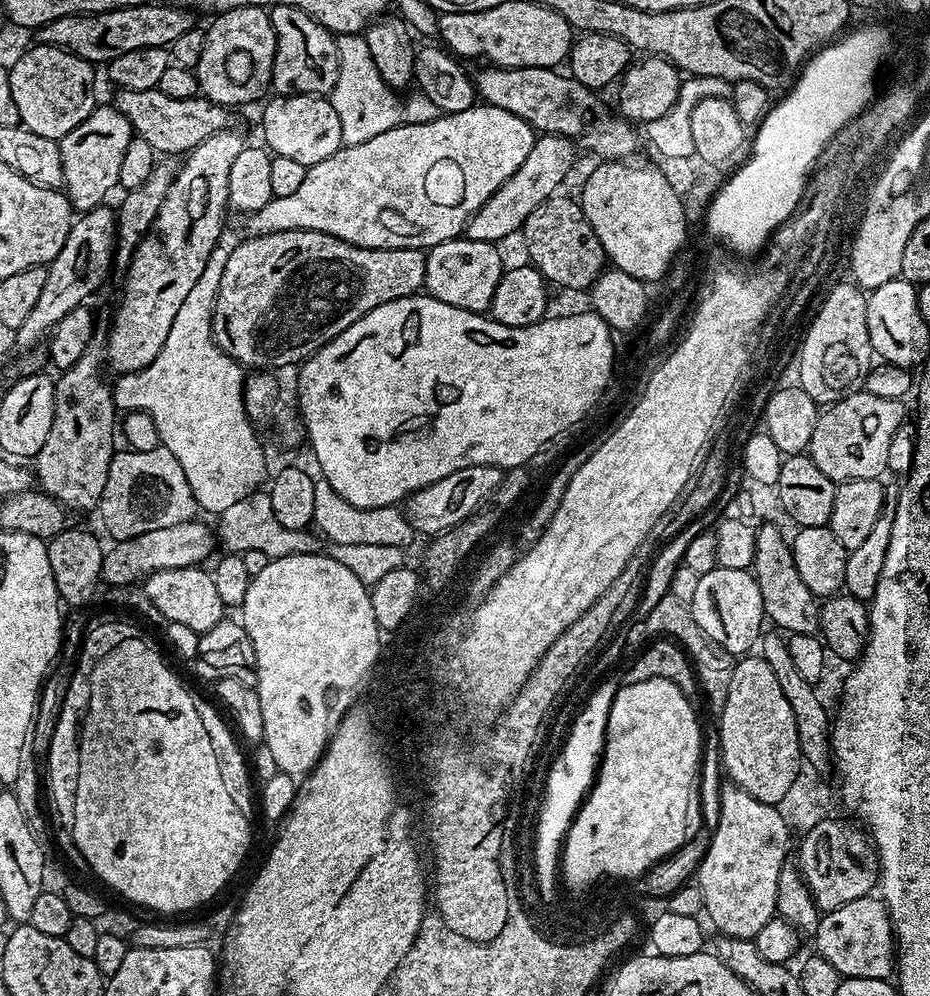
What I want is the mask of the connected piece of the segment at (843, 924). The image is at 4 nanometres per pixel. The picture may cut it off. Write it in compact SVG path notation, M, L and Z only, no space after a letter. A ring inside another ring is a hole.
M869 894L838 906L838 910L821 915L820 925L814 937L815 951L844 978L870 978L888 980L898 964L896 938L892 931L892 919L883 899Z

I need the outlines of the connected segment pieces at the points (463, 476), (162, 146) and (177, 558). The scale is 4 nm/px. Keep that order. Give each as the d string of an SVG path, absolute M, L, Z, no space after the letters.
M466 466L454 474L446 474L446 478L426 486L408 497L406 501L406 519L412 523L413 529L417 533L428 532L427 534L439 534L447 532L448 529L455 528L456 524L462 523L464 519L488 499L491 492L500 484L501 475L501 469L494 466Z
M159 88L148 89L145 92L126 89L117 91L116 94L116 109L128 119L133 133L146 138L146 142L150 142L150 146L157 154L187 154L194 146L198 146L198 142L210 138L210 134L218 134L218 130L222 130L229 123L229 109L200 94L185 100L169 98L168 95L162 94Z
M195 518L185 522L182 525L159 527L158 530L147 531L137 537L129 540L121 540L113 543L111 547L105 551L104 554L104 570L102 573L102 580L105 585L131 585L134 578L132 578L132 571L135 570L140 578L147 578L154 572L161 572L170 568L195 568L203 565L204 559L211 554L212 551L218 548L218 537L214 531L213 525L203 524L200 518Z

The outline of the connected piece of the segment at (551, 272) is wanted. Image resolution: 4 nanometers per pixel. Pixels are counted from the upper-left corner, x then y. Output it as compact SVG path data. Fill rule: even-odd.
M557 194L552 196L546 202L542 202L542 206L538 206L538 210L534 210L534 214L530 214L530 218L526 218L522 229L522 237L524 236L524 248L528 251L527 259L533 268L537 268L544 275L544 279L549 285L560 288L569 288L572 292L580 292L591 289L593 282L606 271L606 257L604 248L598 242L598 238L594 234L594 230L590 226L590 222L584 217L584 210L580 207L575 199L572 200L565 194Z

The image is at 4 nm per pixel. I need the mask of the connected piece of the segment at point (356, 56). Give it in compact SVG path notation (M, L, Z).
M344 34L338 40L340 46L340 73L330 99L334 110L338 110L338 122L342 122L342 138L345 145L366 142L376 132L394 130L400 124L421 124L435 120L438 111L430 98L419 90L403 100L383 80L371 57L370 47L360 34Z

